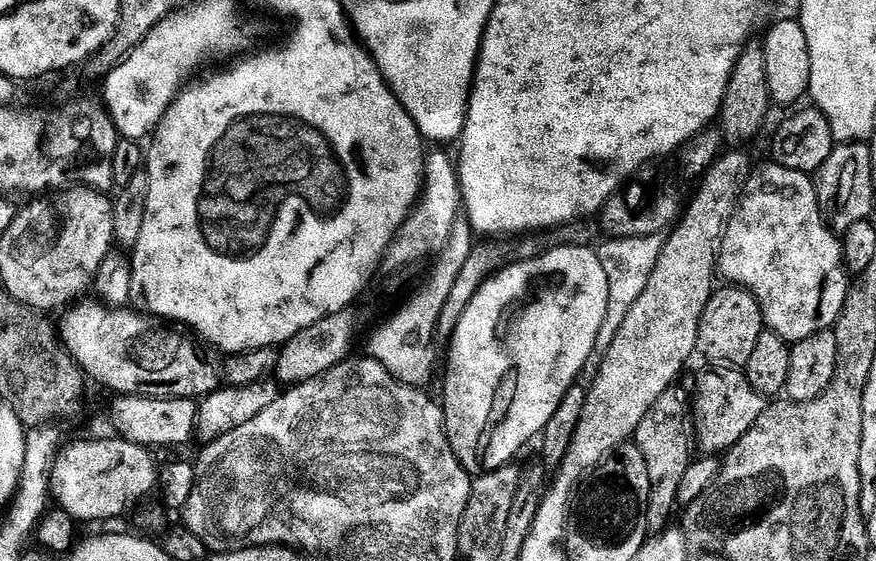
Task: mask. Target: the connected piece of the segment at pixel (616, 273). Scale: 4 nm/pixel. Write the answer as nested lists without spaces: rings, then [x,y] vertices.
[[[662,234],[630,239],[613,237],[603,242],[604,244],[601,247],[599,245],[596,251],[608,277],[608,310],[595,342],[595,351],[600,354],[610,348],[619,327],[625,322],[630,312],[630,307],[634,306],[639,295],[645,290],[654,266],[657,265],[658,258],[661,256],[665,237]]]

